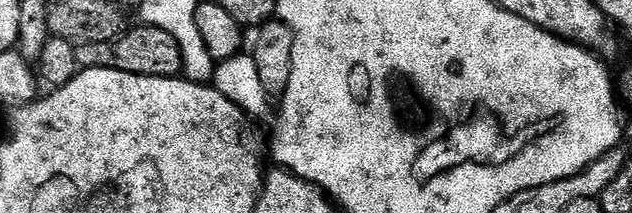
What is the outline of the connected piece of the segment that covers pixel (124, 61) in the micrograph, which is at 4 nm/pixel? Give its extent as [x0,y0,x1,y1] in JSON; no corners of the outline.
[75,24,183,77]

